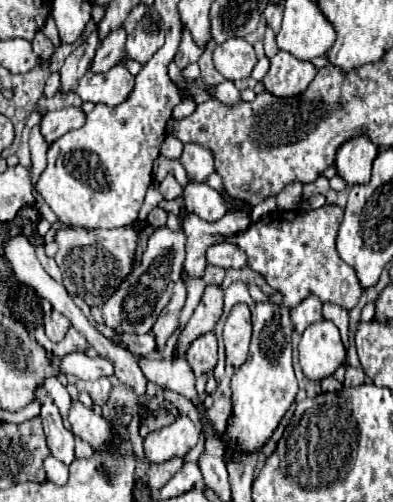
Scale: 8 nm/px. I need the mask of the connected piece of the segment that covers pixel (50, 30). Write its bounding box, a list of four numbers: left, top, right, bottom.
[42,16,60,46]

